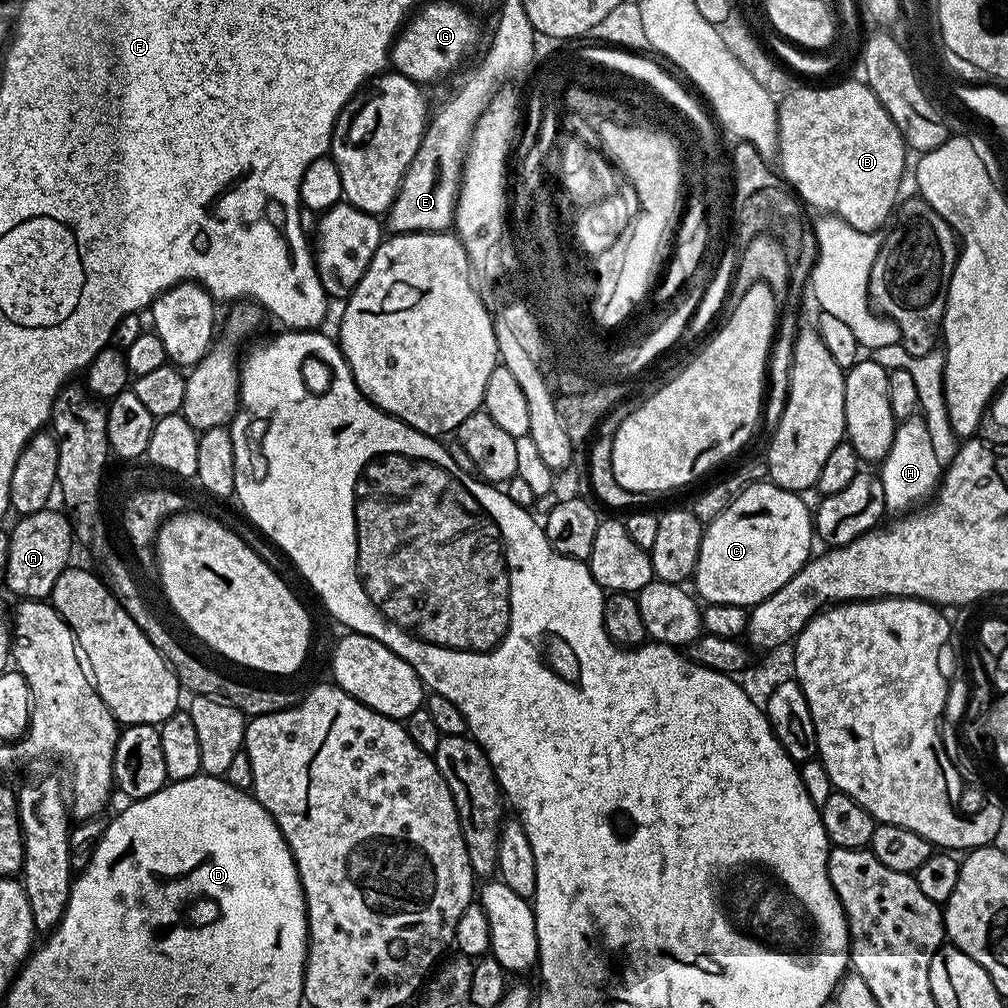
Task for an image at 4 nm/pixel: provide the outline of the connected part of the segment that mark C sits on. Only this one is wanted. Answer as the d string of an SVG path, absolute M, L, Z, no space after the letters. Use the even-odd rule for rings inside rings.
M757 482L742 490L738 498L734 498L734 502L730 502L730 506L726 506L726 510L705 527L694 573L695 595L705 605L733 604L748 608L786 586L786 582L802 570L814 552L814 516L804 505L804 499L803 495L779 488L771 482Z

